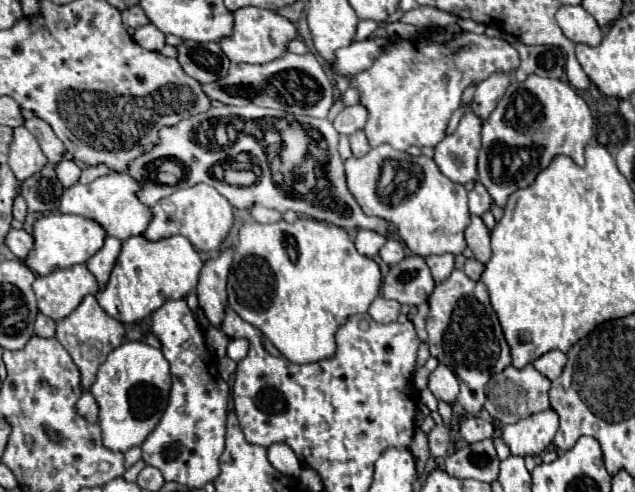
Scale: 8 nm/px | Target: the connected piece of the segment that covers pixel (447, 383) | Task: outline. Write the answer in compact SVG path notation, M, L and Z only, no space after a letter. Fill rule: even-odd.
M437 366L429 376L429 390L437 400L443 400L447 404L455 404L455 398L459 394L459 382L447 366Z

